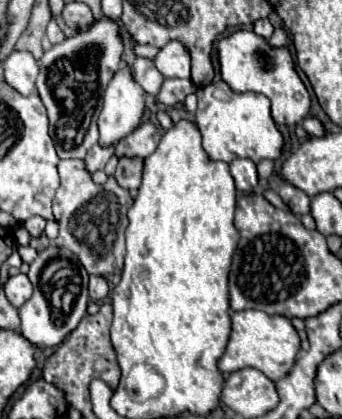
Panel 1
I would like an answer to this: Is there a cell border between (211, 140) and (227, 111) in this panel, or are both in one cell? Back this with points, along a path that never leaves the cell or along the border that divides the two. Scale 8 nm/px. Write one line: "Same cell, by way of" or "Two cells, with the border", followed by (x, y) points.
Same cell, by way of (217, 138)

